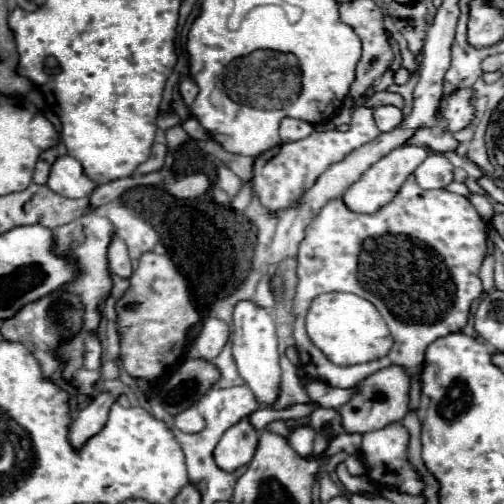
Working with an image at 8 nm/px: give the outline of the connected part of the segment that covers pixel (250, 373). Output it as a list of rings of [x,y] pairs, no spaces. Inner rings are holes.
[[[241,301],[235,305],[233,311],[233,359],[237,363],[239,375],[243,377],[245,385],[253,391],[255,399],[263,407],[271,407],[279,397],[279,353],[277,353],[277,335],[275,323],[267,309],[257,307],[251,301]]]

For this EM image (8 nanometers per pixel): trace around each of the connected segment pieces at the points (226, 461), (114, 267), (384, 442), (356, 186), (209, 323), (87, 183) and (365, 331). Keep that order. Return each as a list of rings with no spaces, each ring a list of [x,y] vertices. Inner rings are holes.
[[[241,419],[235,427],[229,427],[219,445],[215,447],[215,461],[223,471],[235,471],[243,465],[247,465],[253,455],[259,441],[257,429],[247,419]]]
[[[113,237],[109,245],[109,267],[121,279],[129,279],[133,273],[133,267],[127,255],[127,245],[119,237]]]
[[[391,423],[379,431],[369,431],[367,435],[363,435],[363,455],[367,463],[367,477],[375,481],[379,487],[395,487],[403,493],[419,495],[423,489],[423,481],[407,461],[407,445],[409,445],[409,435],[401,423]]]
[[[405,145],[405,147],[399,147],[395,151],[391,151],[389,155],[385,155],[383,159],[379,159],[375,165],[371,165],[359,181],[355,181],[345,193],[343,193],[343,201],[347,203],[347,207],[351,211],[357,211],[357,213],[375,213],[379,207],[387,205],[395,193],[401,189],[403,181],[423,163],[423,159],[427,159],[427,151],[423,147],[417,147],[417,145]]]
[[[207,317],[203,321],[201,333],[195,341],[195,349],[197,349],[201,359],[213,361],[219,355],[219,351],[223,349],[223,345],[227,343],[227,339],[229,339],[227,323],[217,319],[217,317]]]
[[[65,155],[65,157],[59,157],[53,163],[47,187],[53,189],[55,193],[63,195],[63,197],[79,199],[79,197],[91,195],[91,191],[97,185],[83,175],[83,167],[81,167],[81,163],[77,159]]]
[[[323,293],[311,301],[305,317],[305,329],[309,339],[313,341],[327,359],[335,365],[357,365],[381,359],[391,351],[393,339],[391,333],[379,315],[379,311],[367,301],[353,293]]]

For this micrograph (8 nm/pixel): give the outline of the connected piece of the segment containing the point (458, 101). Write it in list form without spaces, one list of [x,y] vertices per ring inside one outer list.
[[[459,89],[445,99],[441,117],[447,121],[449,131],[463,129],[473,117],[473,97],[469,89]]]

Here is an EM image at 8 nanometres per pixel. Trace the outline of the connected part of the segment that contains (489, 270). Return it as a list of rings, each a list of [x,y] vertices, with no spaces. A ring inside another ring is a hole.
[[[487,255],[483,261],[483,267],[479,271],[479,277],[483,281],[483,291],[489,293],[493,289],[493,255]]]

